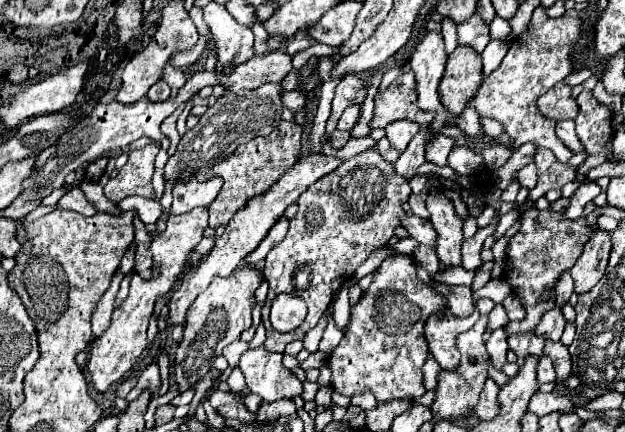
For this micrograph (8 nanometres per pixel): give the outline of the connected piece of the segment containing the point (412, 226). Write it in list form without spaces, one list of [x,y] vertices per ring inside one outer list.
[[[406,214],[402,226],[408,230],[408,234],[412,238],[416,238],[420,244],[436,248],[436,230],[434,226],[430,226],[430,220],[420,218],[416,214]]]

